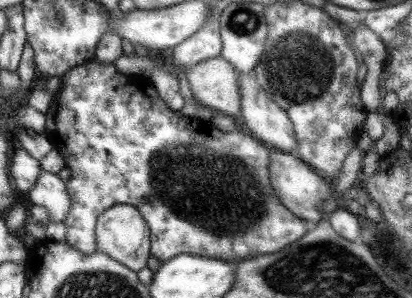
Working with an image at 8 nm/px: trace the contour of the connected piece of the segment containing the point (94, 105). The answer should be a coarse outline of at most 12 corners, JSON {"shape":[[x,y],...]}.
{"shape":[[95,60],[43,134],[81,254],[129,204],[150,256],[233,263],[307,232],[241,152]]}

